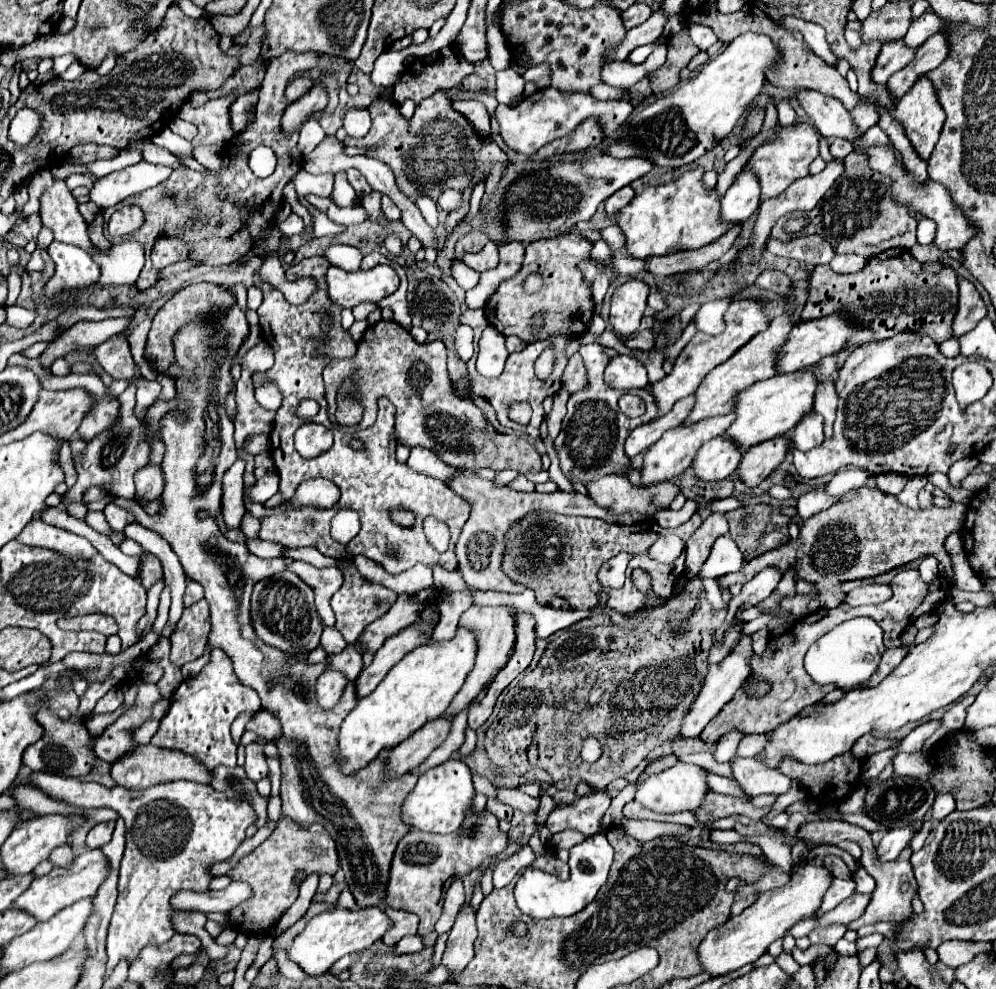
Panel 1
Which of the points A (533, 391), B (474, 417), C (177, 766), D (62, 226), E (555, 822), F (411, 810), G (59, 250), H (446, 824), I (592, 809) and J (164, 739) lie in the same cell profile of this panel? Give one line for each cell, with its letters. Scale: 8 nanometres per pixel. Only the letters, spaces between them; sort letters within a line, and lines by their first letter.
A
B
C
D
E I
F H
G
J

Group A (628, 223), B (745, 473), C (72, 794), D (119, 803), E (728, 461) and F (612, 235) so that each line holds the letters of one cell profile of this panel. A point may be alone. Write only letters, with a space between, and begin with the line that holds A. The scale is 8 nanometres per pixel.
A
B
C D
E
F

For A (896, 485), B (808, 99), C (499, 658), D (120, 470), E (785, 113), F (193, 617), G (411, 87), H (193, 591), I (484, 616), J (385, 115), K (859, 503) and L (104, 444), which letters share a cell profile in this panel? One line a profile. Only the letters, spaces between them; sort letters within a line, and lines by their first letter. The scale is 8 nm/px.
A
B
C I
D L
E
F
G
H
J
K

